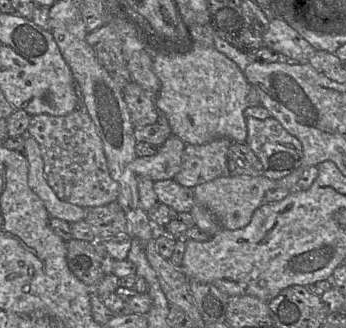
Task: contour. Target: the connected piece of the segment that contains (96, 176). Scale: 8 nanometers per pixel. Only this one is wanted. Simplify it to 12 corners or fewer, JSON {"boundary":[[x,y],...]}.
{"boundary":[[84,104],[32,116],[46,180],[84,208],[117,201]]}

